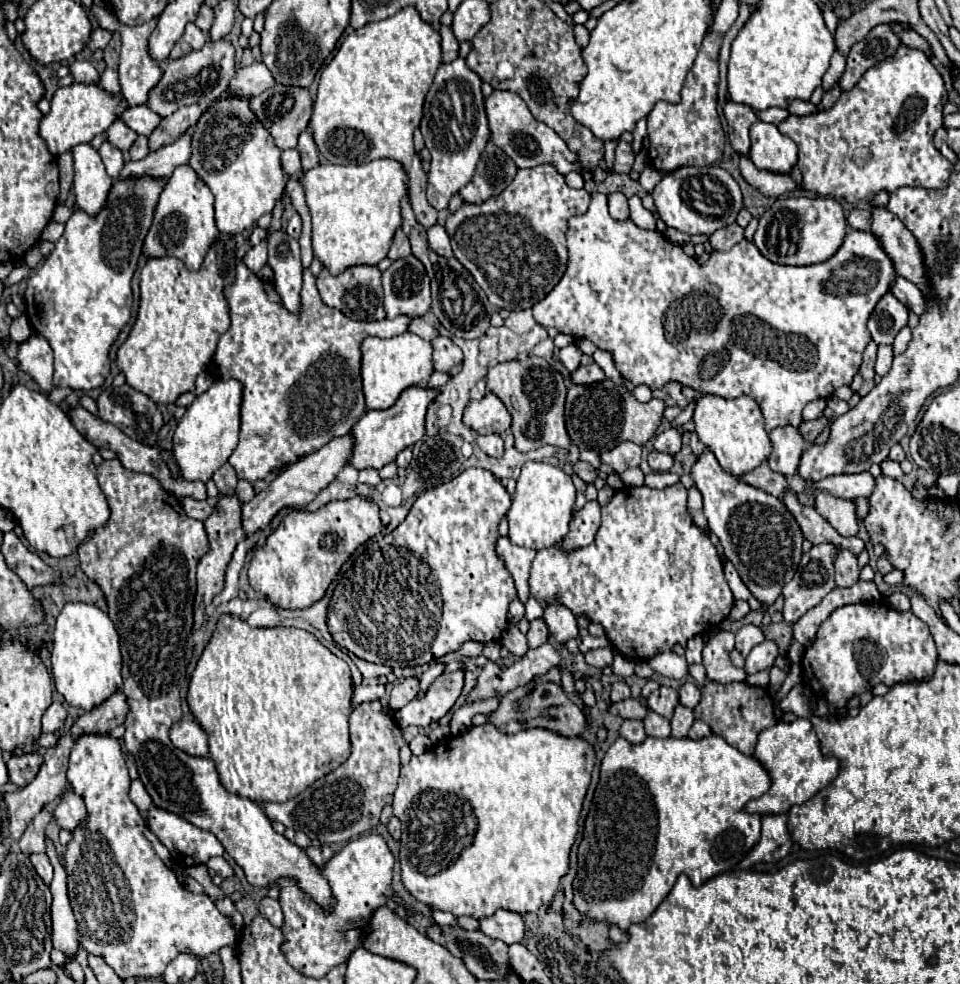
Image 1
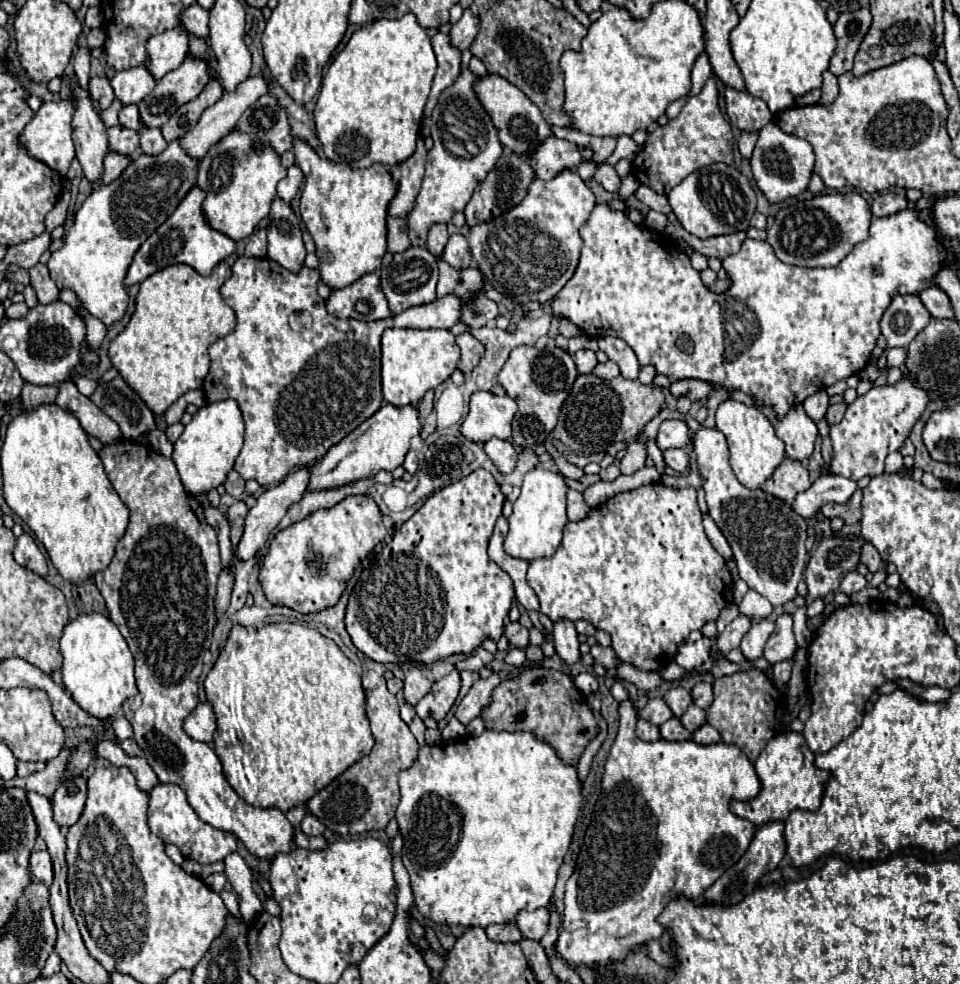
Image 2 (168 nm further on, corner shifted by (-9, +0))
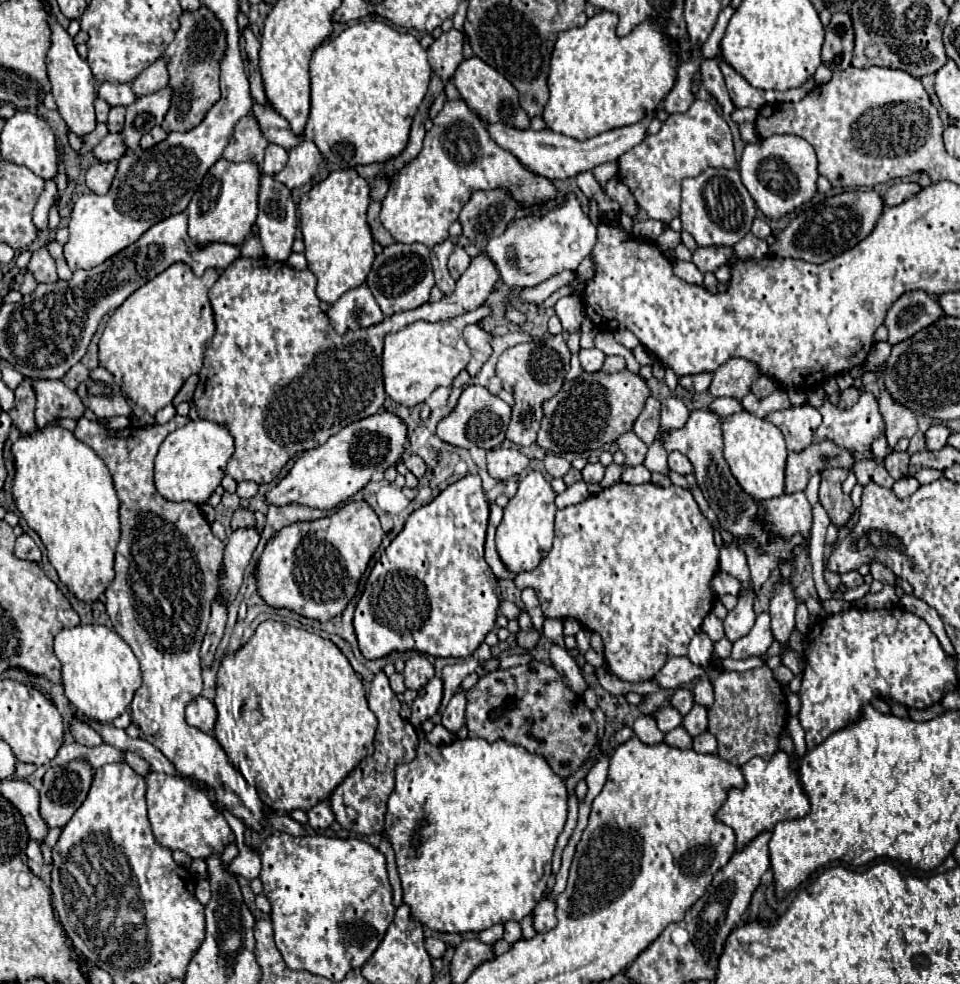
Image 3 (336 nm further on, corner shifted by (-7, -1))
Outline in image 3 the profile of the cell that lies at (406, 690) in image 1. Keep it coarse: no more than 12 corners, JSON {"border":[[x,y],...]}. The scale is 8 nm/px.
{"border":[[423,655],[405,661],[407,689],[419,691],[435,677]]}

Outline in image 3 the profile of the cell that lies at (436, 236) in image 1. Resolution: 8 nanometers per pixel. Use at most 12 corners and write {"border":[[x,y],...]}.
{"border":[[461,245],[449,257],[449,273],[459,279],[471,257]]}

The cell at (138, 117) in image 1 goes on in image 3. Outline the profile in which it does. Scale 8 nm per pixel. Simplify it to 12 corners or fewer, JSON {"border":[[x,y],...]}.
{"border":[[111,107],[109,133],[125,127],[125,107]]}

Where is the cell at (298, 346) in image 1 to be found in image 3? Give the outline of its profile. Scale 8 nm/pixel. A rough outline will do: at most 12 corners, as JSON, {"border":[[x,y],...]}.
{"border":[[481,253],[441,301],[339,335],[317,277],[235,259],[193,395],[271,483],[379,413],[385,335],[485,303]]}

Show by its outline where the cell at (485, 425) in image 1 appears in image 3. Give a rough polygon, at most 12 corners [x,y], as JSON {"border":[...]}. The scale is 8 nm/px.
{"border":[[467,385],[437,435],[453,447],[495,449],[511,407]]}

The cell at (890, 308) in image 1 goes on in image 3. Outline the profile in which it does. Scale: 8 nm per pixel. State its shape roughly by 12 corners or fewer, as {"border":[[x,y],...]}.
{"border":[[925,291],[903,293],[887,311],[889,345],[935,323],[943,311]]}

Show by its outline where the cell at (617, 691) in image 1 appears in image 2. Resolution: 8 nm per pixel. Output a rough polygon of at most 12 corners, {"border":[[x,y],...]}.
{"border":[[633,702],[555,954],[623,962],[749,848],[729,744],[643,742]]}

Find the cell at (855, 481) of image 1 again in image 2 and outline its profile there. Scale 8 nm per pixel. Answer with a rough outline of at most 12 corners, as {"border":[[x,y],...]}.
{"border":[[825,474],[797,494],[791,508],[813,518],[827,502],[843,504],[857,484]]}

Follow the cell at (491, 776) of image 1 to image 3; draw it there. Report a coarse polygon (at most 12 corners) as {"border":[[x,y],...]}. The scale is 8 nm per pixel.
{"border":[[507,741],[395,769],[385,833],[433,931],[543,899],[565,779]]}

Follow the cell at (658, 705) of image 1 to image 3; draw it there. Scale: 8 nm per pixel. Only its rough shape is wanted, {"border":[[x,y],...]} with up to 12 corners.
{"border":[[675,689],[671,705],[687,715],[693,707],[693,693]]}

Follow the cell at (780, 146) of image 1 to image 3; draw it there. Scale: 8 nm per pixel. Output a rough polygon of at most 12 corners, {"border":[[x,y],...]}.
{"border":[[797,135],[745,145],[739,173],[779,219],[809,201],[815,149]]}

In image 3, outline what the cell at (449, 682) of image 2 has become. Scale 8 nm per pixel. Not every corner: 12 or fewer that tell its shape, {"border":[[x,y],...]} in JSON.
{"border":[[433,677],[411,707],[411,723],[431,719],[443,699],[443,679]]}

